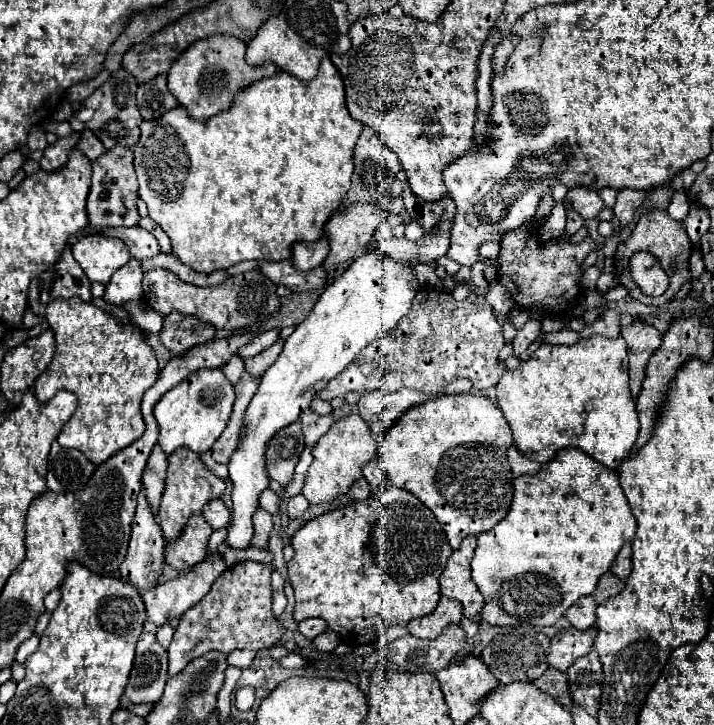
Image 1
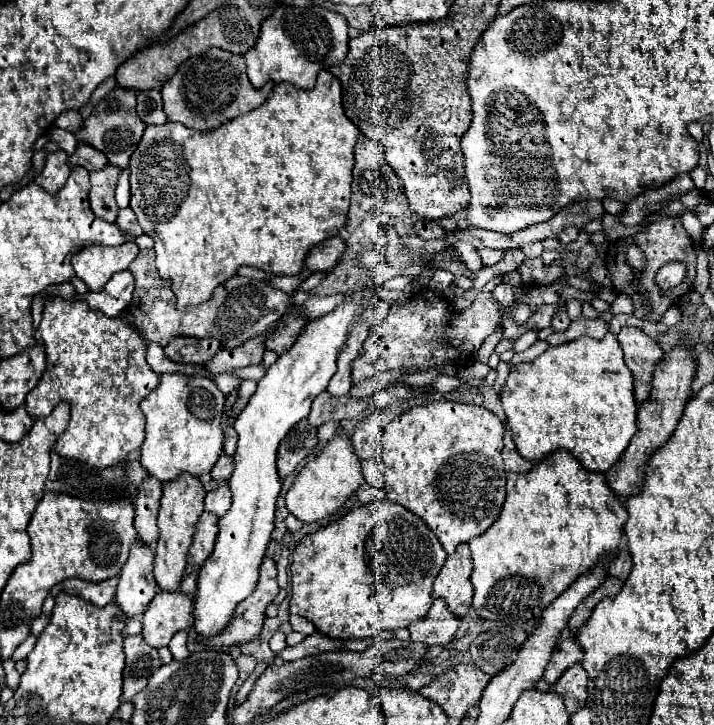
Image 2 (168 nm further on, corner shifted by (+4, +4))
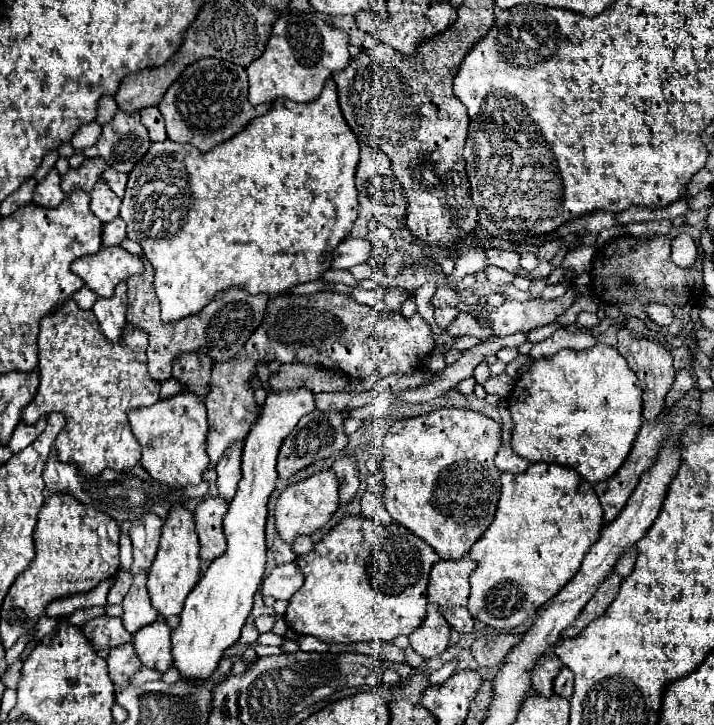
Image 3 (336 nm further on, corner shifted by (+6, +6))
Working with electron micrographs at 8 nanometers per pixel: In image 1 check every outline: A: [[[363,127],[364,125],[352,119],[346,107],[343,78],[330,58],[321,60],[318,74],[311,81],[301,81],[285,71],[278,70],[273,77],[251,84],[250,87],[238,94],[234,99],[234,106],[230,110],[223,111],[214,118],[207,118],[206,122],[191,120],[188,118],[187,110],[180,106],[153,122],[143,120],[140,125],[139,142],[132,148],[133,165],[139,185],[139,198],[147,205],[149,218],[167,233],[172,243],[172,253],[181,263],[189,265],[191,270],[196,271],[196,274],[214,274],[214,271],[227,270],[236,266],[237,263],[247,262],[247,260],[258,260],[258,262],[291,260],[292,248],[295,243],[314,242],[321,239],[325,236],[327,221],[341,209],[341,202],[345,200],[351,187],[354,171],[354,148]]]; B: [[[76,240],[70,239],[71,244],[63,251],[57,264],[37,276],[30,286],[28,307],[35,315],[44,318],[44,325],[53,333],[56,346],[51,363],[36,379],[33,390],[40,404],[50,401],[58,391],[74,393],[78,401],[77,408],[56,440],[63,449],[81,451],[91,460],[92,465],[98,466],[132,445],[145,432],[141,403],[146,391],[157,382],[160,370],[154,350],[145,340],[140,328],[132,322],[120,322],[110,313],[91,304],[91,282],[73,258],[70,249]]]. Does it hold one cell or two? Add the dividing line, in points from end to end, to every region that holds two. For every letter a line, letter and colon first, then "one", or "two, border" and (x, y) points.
A: one
B: two, border (90, 302), (75, 295), (66, 298), (54, 298), (44, 308), (44, 317)

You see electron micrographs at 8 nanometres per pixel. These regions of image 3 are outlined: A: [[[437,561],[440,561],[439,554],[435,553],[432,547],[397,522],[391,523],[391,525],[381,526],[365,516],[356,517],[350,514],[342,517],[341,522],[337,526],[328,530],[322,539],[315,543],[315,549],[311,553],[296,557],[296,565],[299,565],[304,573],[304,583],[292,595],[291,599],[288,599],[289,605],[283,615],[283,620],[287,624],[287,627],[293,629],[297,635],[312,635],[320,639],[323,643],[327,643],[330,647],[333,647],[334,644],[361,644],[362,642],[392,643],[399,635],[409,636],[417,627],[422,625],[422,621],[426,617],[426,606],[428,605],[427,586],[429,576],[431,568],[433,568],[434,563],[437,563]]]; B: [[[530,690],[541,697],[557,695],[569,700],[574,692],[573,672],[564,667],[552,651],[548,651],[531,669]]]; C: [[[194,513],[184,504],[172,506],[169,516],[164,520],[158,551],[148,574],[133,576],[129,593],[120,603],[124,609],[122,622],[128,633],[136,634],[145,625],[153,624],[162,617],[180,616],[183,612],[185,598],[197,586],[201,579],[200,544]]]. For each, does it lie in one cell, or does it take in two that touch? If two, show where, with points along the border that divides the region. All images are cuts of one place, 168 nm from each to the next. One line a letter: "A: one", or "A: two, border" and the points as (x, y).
A: one
B: two, border (563, 667), (556, 672), (552, 680), (554, 694)
C: two, border (148, 574), (145, 581), (148, 598), (155, 611), (161, 616)

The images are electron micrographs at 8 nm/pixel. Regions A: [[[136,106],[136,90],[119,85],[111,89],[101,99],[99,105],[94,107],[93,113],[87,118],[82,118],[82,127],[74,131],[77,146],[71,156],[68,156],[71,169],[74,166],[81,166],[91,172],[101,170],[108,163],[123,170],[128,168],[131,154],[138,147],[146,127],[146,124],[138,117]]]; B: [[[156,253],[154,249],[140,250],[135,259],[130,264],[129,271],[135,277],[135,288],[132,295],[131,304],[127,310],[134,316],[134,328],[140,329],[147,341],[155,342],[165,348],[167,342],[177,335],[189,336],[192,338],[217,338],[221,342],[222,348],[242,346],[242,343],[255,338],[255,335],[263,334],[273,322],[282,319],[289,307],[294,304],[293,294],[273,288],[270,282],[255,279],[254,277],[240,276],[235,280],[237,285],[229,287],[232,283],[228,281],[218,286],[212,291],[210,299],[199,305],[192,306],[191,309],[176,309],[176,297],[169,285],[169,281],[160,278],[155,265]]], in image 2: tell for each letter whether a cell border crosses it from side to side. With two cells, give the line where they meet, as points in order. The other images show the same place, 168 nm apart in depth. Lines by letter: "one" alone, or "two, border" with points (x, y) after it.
A: two, border (77, 142), (86, 142), (98, 148), (108, 162)
B: one

